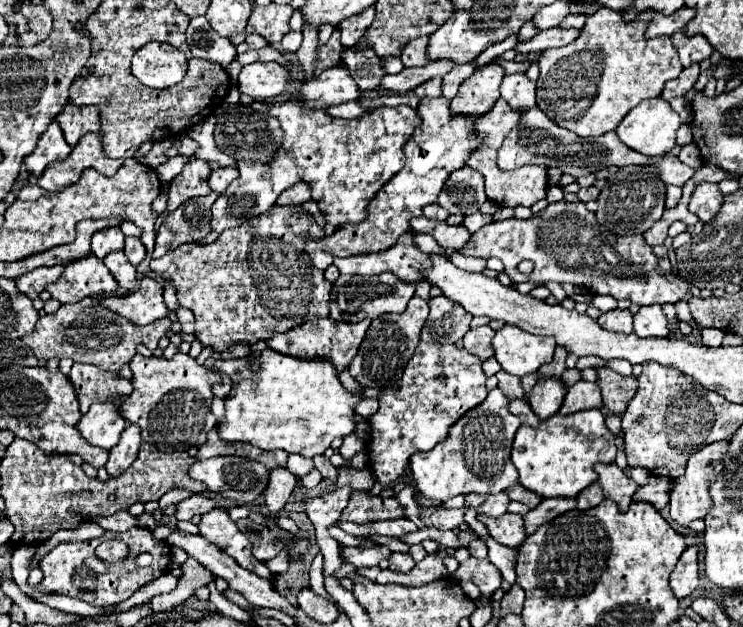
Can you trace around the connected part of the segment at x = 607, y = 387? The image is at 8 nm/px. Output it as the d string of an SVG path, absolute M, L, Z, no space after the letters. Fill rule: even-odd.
M597 368L597 384L603 392L603 408L611 416L623 416L639 390L637 376L621 376L611 368Z

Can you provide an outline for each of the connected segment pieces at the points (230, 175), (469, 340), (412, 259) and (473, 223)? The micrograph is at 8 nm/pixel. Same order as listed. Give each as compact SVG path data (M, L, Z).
M215 168L211 170L211 176L209 176L209 186L213 192L219 192L223 194L227 190L227 186L239 176L237 168Z
M481 326L481 328L469 330L463 336L463 342L465 342L465 348L471 350L471 354L475 354L481 360L487 360L493 356L493 348L491 348L493 336L495 336L495 332L489 326Z
M403 234L399 242L391 250L383 250L379 254L365 254L365 256L351 256L351 258L335 258L335 266L341 274L361 274L373 276L391 272L401 282L417 284L425 280L425 270L433 266L429 254L423 254L415 242L415 234Z
M477 212L477 214L467 216L465 222L463 222L463 226L467 226L467 230L473 234L473 232L477 232L479 228L483 228L483 226L487 226L487 224L491 224L491 222L493 222L491 216L485 216L485 214Z

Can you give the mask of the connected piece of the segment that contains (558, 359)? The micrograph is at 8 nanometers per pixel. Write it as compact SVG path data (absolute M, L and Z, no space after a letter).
M557 348L553 360L551 360L549 364L543 364L543 366L537 370L537 374L539 374L539 376L545 376L545 378L559 378L559 376L563 374L563 370L565 370L565 358L567 358L567 352Z

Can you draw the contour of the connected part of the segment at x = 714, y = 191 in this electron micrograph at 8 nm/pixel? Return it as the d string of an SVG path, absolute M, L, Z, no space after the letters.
M701 182L695 186L691 200L689 200L689 212L693 212L701 222L709 222L721 208L723 194L719 192L717 184Z

